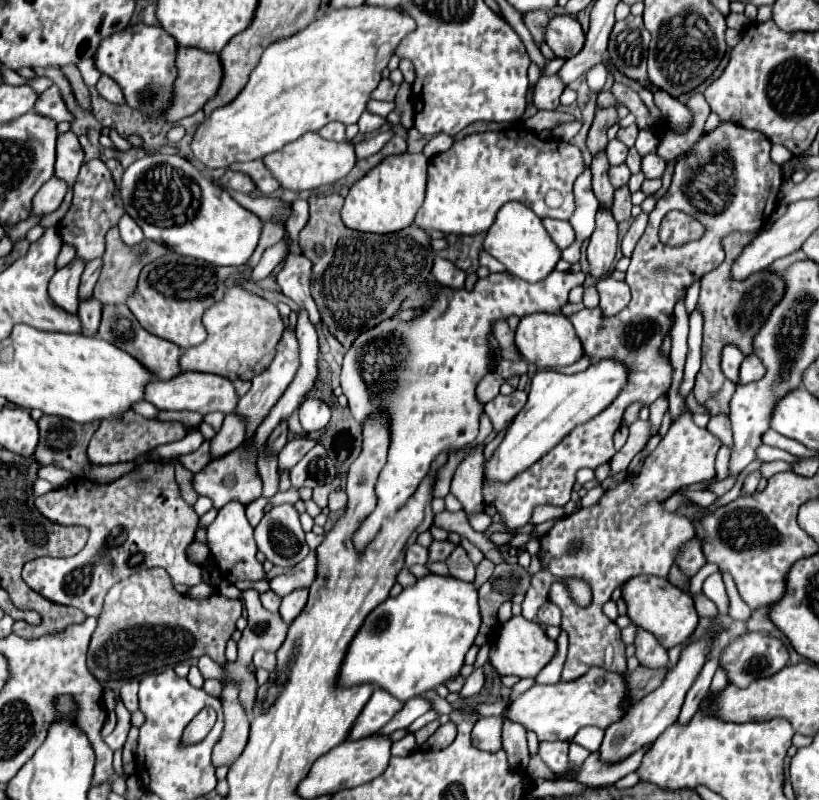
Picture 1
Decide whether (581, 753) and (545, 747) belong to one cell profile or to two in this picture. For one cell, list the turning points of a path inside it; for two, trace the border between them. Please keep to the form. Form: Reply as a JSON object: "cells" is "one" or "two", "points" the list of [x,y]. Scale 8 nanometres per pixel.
{"cells":"two","points":[[556,776],[564,774],[569,769],[569,743]]}

